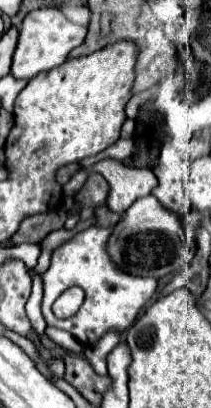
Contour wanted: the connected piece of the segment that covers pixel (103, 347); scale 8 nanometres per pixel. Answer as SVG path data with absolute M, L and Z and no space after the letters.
M111 331L111 333L107 333L107 337L103 337L97 345L85 349L85 357L89 359L89 363L93 365L93 369L95 369L97 375L107 375L105 357L107 357L107 353L109 353L115 345L119 345L119 333L117 333L117 331Z

